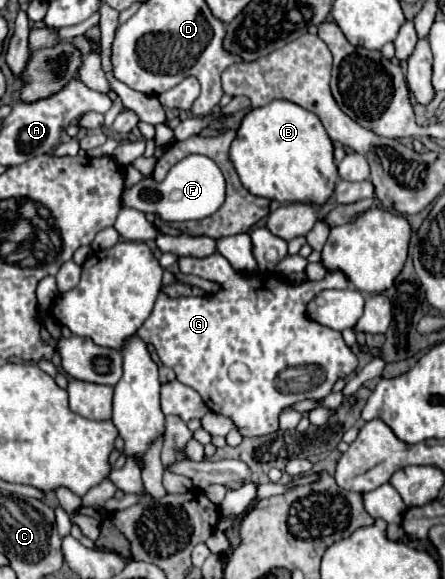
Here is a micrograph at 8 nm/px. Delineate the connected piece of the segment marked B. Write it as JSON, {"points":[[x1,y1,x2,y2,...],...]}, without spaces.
{"points":[[271,101,245,115,237,139,231,145,231,161,243,187,259,197,279,203,325,205,339,179,333,159,333,143,325,127,311,111,291,101]]}

